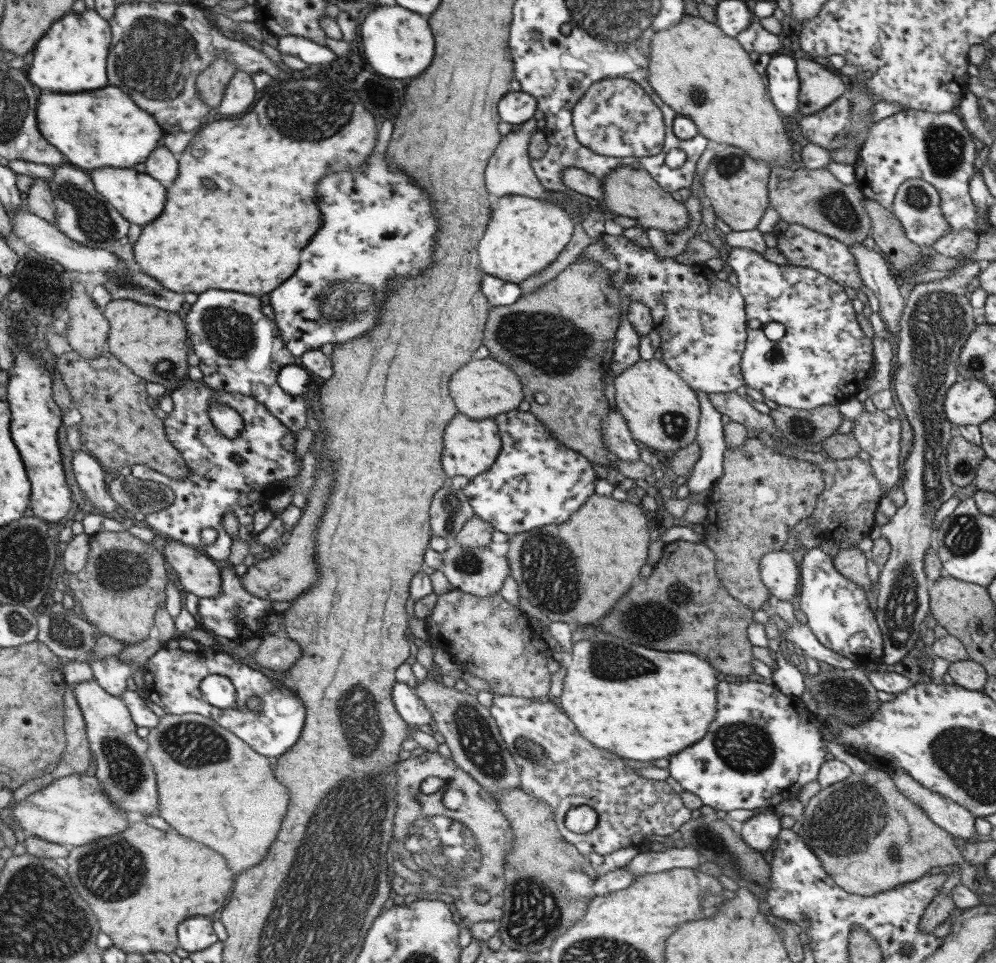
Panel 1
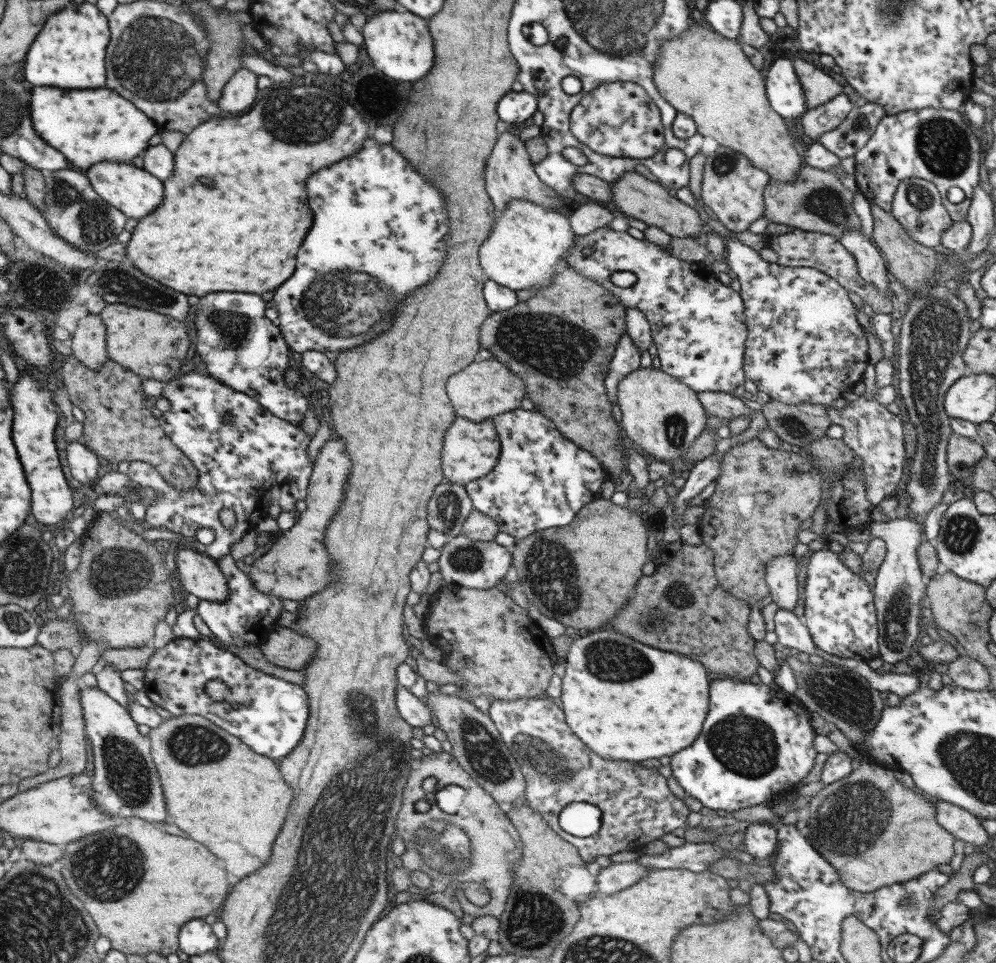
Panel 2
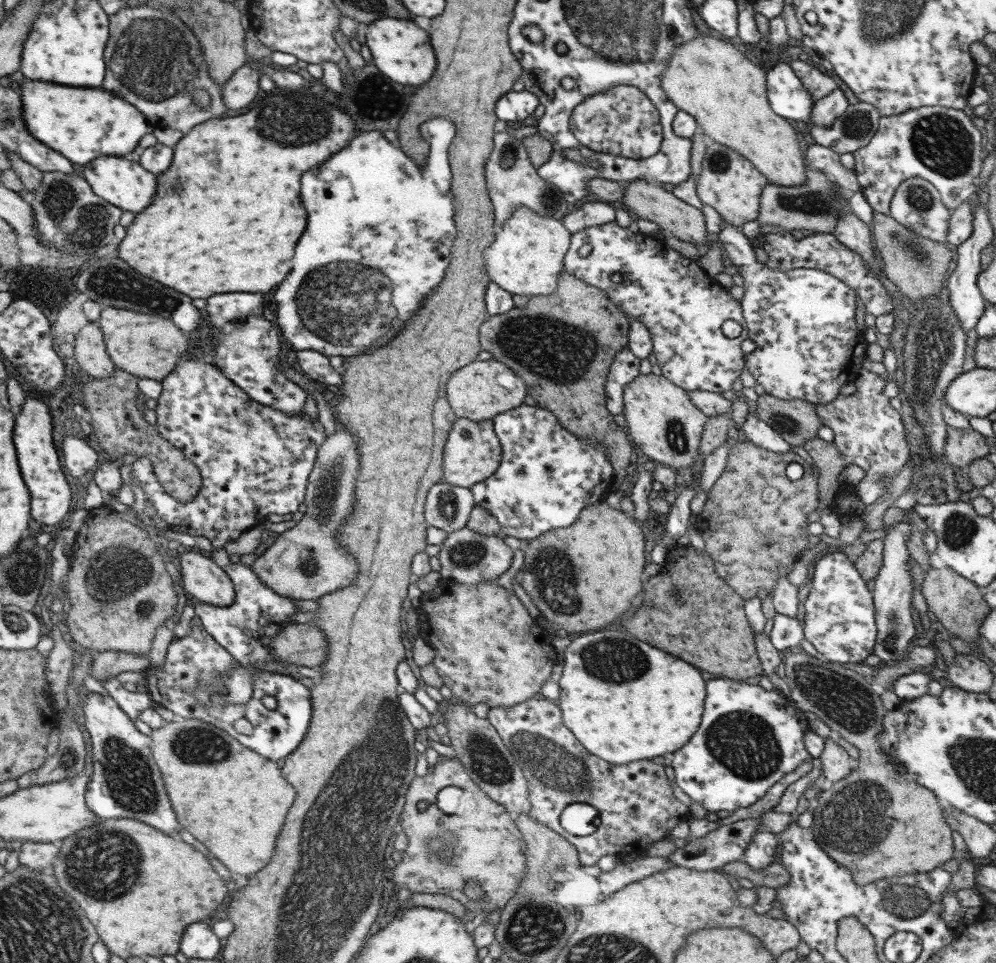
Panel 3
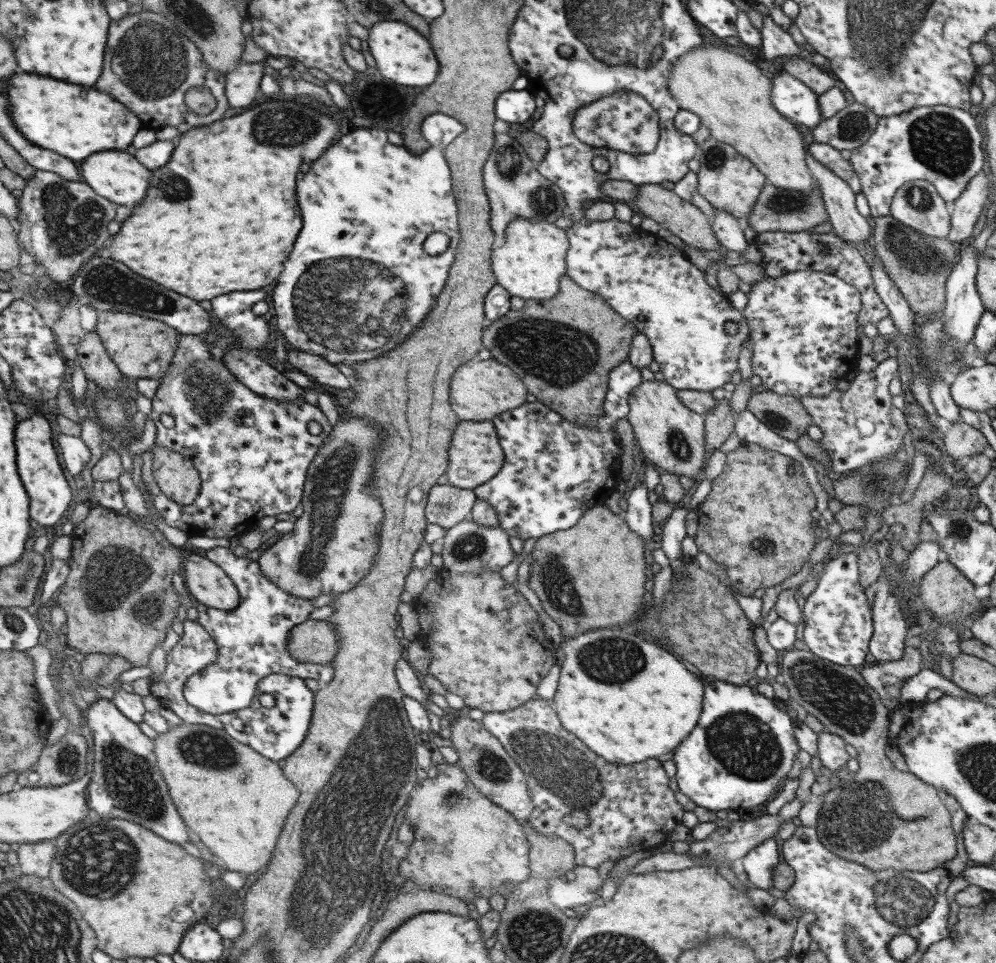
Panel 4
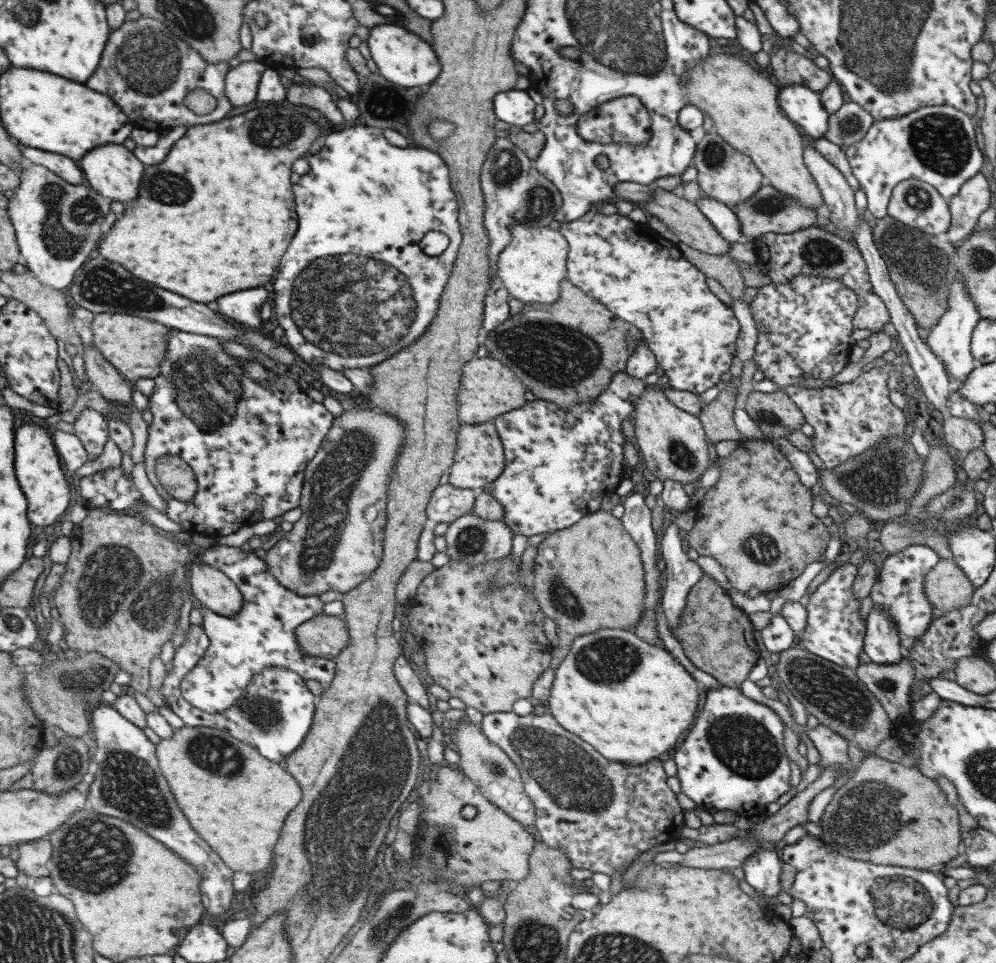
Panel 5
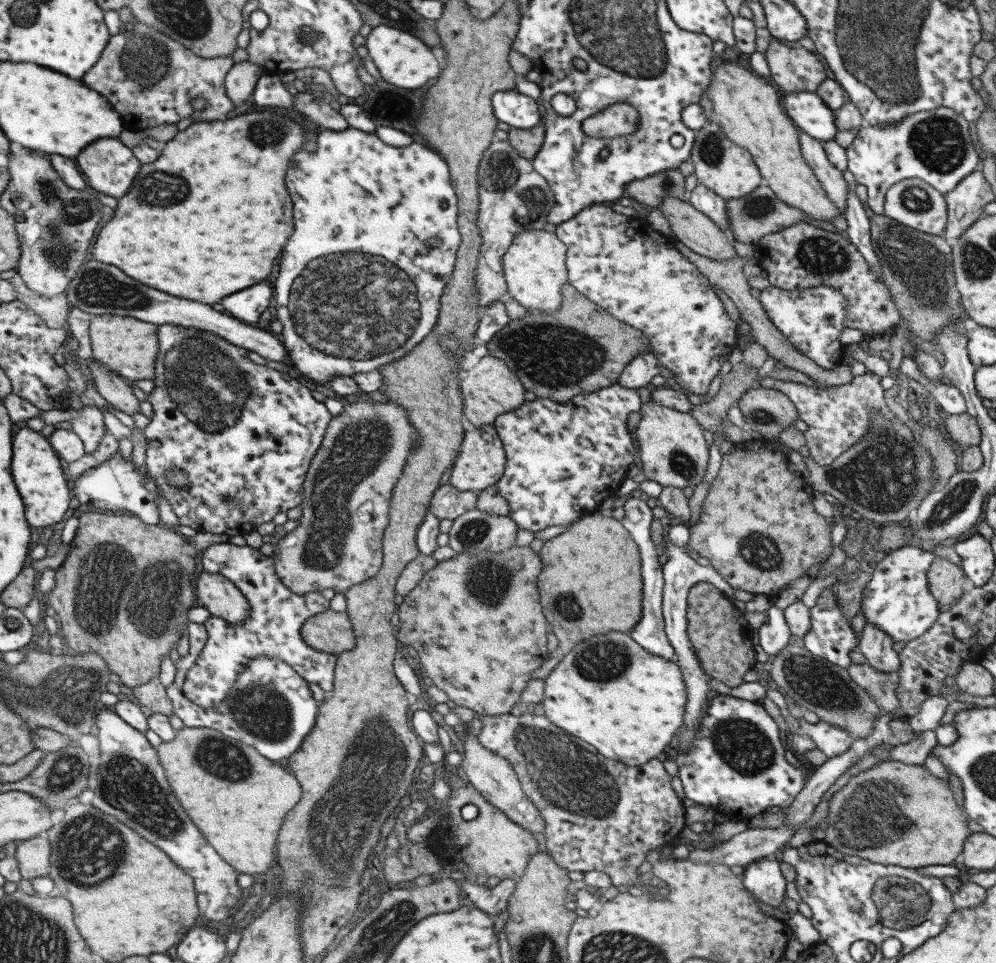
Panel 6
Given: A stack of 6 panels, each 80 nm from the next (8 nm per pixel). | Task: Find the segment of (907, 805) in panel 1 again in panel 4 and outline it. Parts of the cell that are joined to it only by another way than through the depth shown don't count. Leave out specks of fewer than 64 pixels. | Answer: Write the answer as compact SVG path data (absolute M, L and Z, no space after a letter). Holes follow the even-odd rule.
M797 649L780 653L778 666L778 679L786 685L790 699L795 701L805 714L815 716L825 731L839 736L845 744L853 746L858 754L858 770L851 772L847 780L839 782L821 796L822 803L813 828L818 842L822 842L829 852L875 872L883 868L893 868L894 872L929 872L953 858L957 852L955 836L951 830L949 812L940 800L942 795L936 788L921 782L909 771L895 769L883 753L891 711L883 706L879 695L864 681L859 669L836 665L811 654L808 650Z

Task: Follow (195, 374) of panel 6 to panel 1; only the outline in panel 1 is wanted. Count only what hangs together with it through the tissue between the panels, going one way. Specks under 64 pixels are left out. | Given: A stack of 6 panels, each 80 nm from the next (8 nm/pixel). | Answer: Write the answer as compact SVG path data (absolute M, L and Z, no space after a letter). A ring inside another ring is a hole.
M186 380L184 384L171 389L169 396L172 398L172 410L166 414L162 421L166 439L178 450L185 467L187 467L187 478L183 480L169 480L166 475L159 474L144 465L131 466L130 475L138 480L150 481L154 486L167 486L173 494L171 505L151 513L144 514L143 524L149 525L149 528L158 534L166 536L168 540L177 540L179 543L194 546L202 551L210 559L226 560L230 553L230 546L233 538L225 532L223 528L223 514L233 512L239 526L237 526L237 538L239 541L249 541L252 534L253 513L257 510L267 508L267 502L277 492L289 491L291 496L299 493L302 496L307 495L307 487L300 485L290 488L284 484L285 480L293 480L297 477L302 465L297 466L293 454L293 443L296 434L291 432L286 426L281 424L259 401L252 396L241 396L241 394L227 393L211 390L202 380L192 383ZM214 399L229 408L233 408L242 418L243 429L238 437L227 438L219 434L217 429L211 425L207 417L207 400ZM203 528L211 528L217 533L217 538L213 544L205 545L201 543L199 533Z

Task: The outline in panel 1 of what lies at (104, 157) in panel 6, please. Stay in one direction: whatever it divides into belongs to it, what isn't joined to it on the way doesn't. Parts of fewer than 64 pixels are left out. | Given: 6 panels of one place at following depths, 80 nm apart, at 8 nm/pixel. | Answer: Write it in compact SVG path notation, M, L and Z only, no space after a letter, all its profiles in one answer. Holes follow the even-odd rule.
M95 168L90 174L94 189L105 199L127 222L145 226L155 220L165 204L165 188L148 174L137 174L127 168Z

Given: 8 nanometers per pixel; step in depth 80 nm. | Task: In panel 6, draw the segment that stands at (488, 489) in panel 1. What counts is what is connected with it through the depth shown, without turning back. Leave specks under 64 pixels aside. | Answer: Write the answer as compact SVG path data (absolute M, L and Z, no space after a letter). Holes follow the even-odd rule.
M615 382L605 388L596 390L595 392L576 394L567 402L563 403L557 403L543 398L524 401L521 406L514 408L512 411L496 416L492 425L501 441L502 449L504 450L505 463L503 475L497 480L497 483L494 486L495 489L499 489L499 495L507 501L507 515L512 523L515 523L518 529L527 530L532 533L541 531L550 526L569 525L569 523L573 523L584 515L597 511L598 506L604 499L615 497L623 480L633 471L633 442L631 441L629 431L625 428L625 420L627 420L627 414L629 414L629 412L637 412L640 409L640 404L641 400L639 399L639 395L637 395L636 388L625 388Z

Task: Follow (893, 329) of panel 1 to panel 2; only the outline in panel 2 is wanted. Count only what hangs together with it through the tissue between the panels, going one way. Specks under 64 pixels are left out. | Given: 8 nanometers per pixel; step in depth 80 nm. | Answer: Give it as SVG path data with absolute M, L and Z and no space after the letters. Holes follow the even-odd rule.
M846 230L838 241L847 249L851 257L855 259L859 276L873 288L876 288L883 296L892 299L887 281L887 270L884 259L878 248L871 240L865 239L860 230Z

